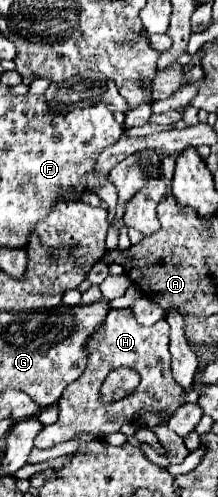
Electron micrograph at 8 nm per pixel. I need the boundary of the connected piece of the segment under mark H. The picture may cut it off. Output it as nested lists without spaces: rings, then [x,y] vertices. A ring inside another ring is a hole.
[[[110,310],[104,328],[96,334],[94,340],[90,340],[90,358],[88,366],[82,372],[78,380],[66,386],[64,394],[58,400],[60,408],[60,418],[56,424],[44,426],[44,430],[36,436],[34,444],[36,448],[52,448],[60,442],[68,442],[80,434],[92,434],[96,438],[104,438],[112,432],[118,432],[122,424],[126,422],[136,422],[144,412],[152,414],[166,414],[168,422],[178,406],[182,406],[184,400],[184,390],[174,382],[172,370],[170,370],[170,326],[166,320],[156,322],[150,328],[144,328],[136,322],[132,316],[132,310]],[[114,368],[134,368],[140,374],[140,386],[134,390],[134,394],[126,396],[122,402],[114,404],[102,404],[100,402],[100,386]]]

